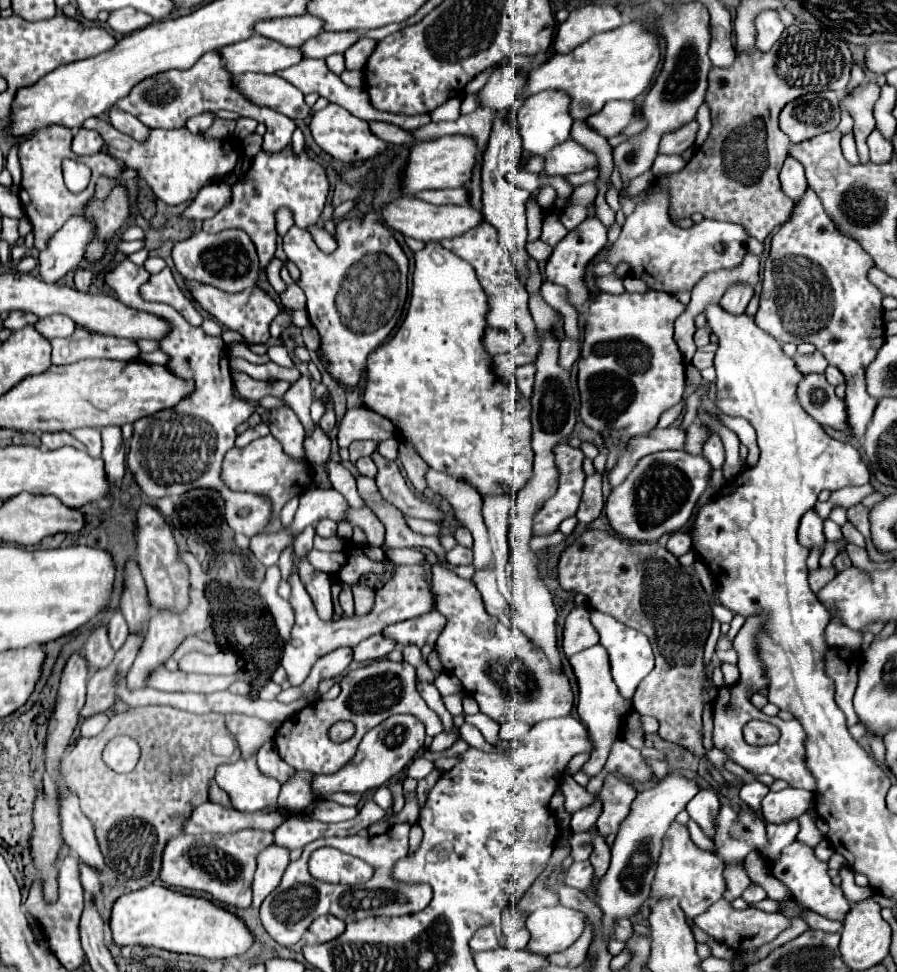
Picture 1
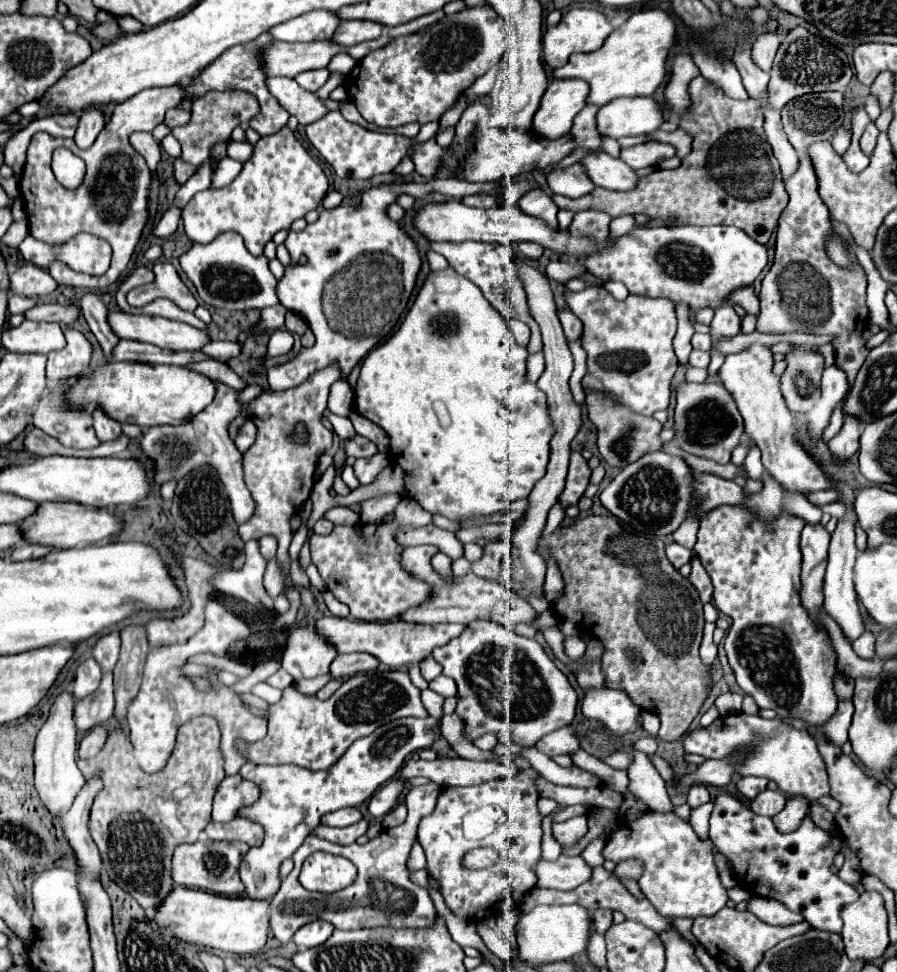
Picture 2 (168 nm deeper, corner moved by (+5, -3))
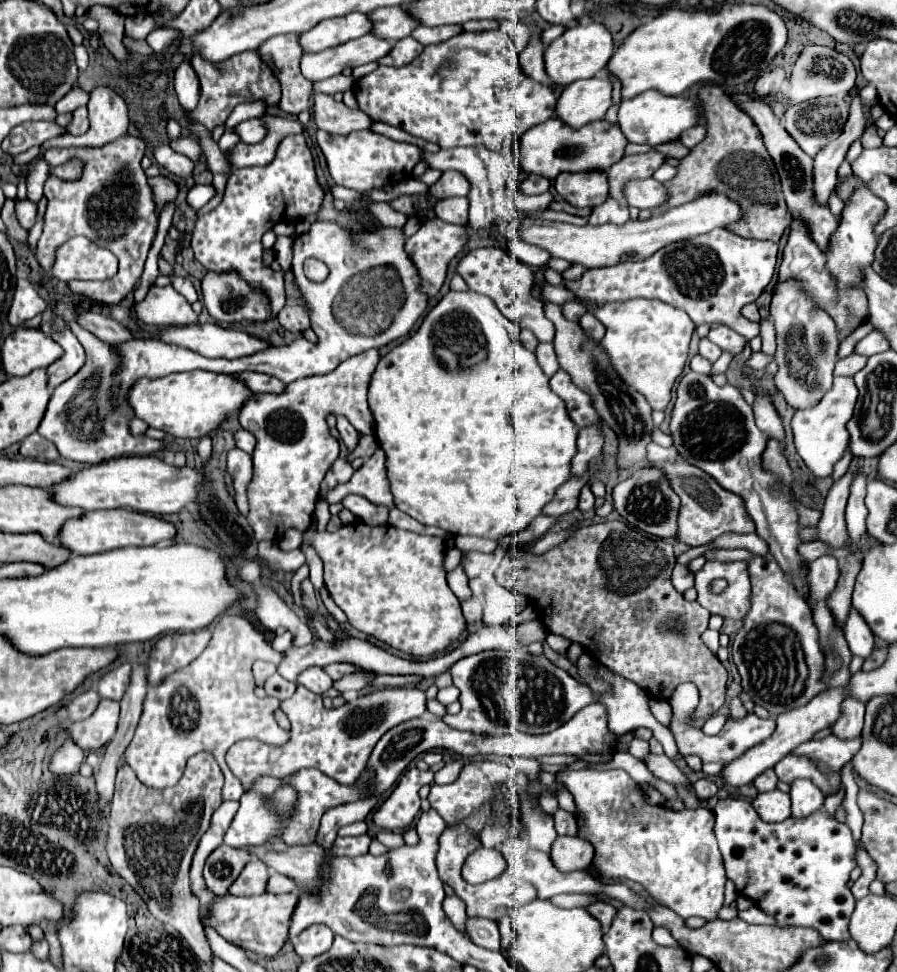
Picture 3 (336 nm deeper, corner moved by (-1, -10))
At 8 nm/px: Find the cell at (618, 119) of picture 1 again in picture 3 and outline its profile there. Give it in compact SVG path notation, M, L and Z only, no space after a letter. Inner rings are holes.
M647 90L637 98L623 100L617 114L619 114L619 128L625 134L627 142L657 146L677 140L683 130L695 126L699 118L699 108L697 108L697 100L685 96L663 96L655 90Z

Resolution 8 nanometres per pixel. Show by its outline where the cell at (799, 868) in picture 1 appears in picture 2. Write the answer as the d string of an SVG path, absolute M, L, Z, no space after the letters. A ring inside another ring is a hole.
M721 793L713 799L709 819L709 837L719 853L723 853L733 869L733 877L741 887L751 889L753 895L775 899L789 911L803 915L803 919L823 931L841 933L841 909L859 899L859 893L841 881L833 871L833 837L817 827L809 817L791 833L777 831L771 817L755 815L739 797Z

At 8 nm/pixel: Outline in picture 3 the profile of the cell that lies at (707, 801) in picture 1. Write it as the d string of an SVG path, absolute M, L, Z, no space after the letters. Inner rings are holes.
M701 778L701 780L697 780L695 784L693 784L693 788L695 788L695 792L697 792L697 798L699 800L709 800L711 796L715 796L717 794L717 786L711 782L711 780L707 780L707 778Z

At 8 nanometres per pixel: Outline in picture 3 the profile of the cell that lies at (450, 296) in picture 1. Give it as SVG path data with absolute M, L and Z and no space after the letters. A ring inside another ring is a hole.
M449 290L435 304L435 308L429 310L419 330L379 360L379 366L375 368L373 380L369 384L369 408L375 418L375 438L387 456L387 474L391 482L391 492L395 496L395 506L405 514L413 516L415 520L443 528L451 534L471 534L491 540L497 540L505 534L517 534L535 516L541 514L541 508L553 498L557 486L569 478L569 462L575 456L577 430L567 414L565 402L549 388L549 378L539 368L535 354L523 348L523 344L519 342L519 326L505 318L495 306L495 302L485 294L473 290Z

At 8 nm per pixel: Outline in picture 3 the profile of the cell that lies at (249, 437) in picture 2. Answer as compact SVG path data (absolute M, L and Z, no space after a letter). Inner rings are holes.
M243 428L235 432L235 442L237 442L237 448L241 448L241 450L243 450L243 452L247 452L247 454L253 454L255 444L257 444L255 436L253 436L251 432L243 430Z

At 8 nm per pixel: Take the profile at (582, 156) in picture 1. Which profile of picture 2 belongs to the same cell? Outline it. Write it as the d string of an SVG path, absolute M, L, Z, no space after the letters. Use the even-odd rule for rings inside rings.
M605 151L593 153L581 163L585 163L585 171L597 187L605 187L611 191L631 191L637 187L637 171L621 159L613 159Z

